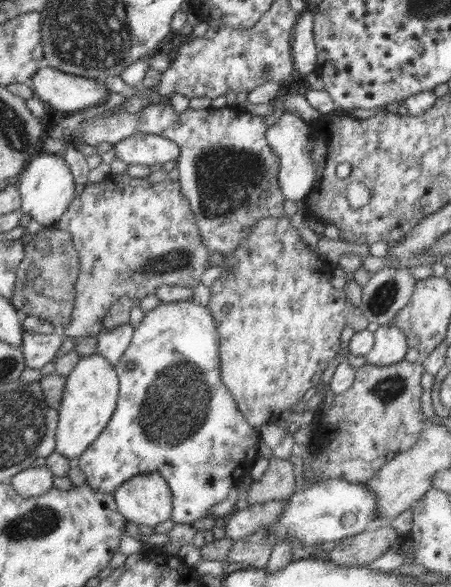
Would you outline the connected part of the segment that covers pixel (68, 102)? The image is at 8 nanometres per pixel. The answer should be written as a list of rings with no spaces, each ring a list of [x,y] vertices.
[[[43,64],[29,84],[34,96],[47,106],[72,114],[109,98],[104,82],[60,72]]]

